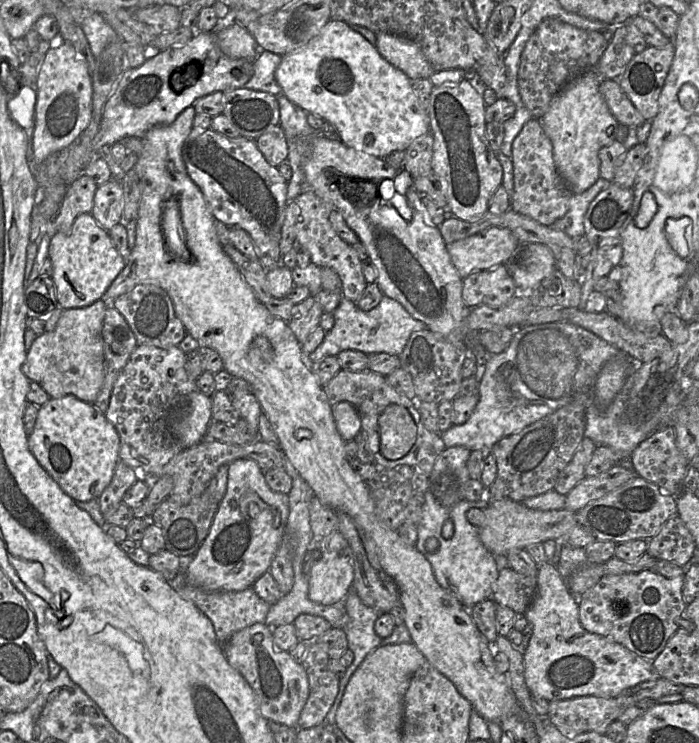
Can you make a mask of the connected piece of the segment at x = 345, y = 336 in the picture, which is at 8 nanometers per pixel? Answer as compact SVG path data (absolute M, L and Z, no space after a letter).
M385 295L380 303L369 311L360 310L355 302L343 297L333 312L333 317L334 326L326 332L323 342L305 356L308 363L327 356L337 356L344 350L357 350L367 355L387 353L399 356L413 332L428 329L422 321L414 319L399 302Z

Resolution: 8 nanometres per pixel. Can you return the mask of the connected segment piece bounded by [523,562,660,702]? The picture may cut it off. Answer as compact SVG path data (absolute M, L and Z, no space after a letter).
M549 562L539 564L536 595L523 615L533 626L529 644L523 652L524 679L532 697L548 702L581 696L614 698L641 683L660 678L653 661L645 660L605 637L589 633L581 626L578 598L570 592L557 567Z

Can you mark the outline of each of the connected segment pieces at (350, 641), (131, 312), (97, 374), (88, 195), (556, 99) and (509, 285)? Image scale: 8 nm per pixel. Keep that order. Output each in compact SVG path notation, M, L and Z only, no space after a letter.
M351 588L346 596L345 607L347 622L342 629L346 634L348 649L353 652L354 659L339 679L337 696L324 719L328 725L335 725L336 712L350 677L365 657L381 645L382 640L375 633L374 624L379 615L383 613L366 606L354 588Z
M139 284L132 290L119 296L112 305L127 321L139 344L159 348L178 346L187 334L182 321L177 317L169 294L153 284Z
M101 298L86 307L64 309L53 331L35 338L23 364L23 373L37 382L50 398L72 394L94 403L105 379L103 321L107 304Z
M86 174L80 175L71 183L54 218L56 232L69 232L79 214L91 212L97 187L95 181Z
M595 70L573 79L552 98L548 110L540 119L553 145L556 169L573 194L586 191L600 178L598 153L615 141L619 126L599 91L601 80Z
M506 265L472 272L463 279L462 298L468 307L500 308L519 293Z

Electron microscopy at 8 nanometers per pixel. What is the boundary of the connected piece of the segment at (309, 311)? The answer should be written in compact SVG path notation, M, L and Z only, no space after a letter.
M309 295L301 303L294 305L287 323L300 344L306 340L313 329L319 326L323 313L322 306L314 295Z

